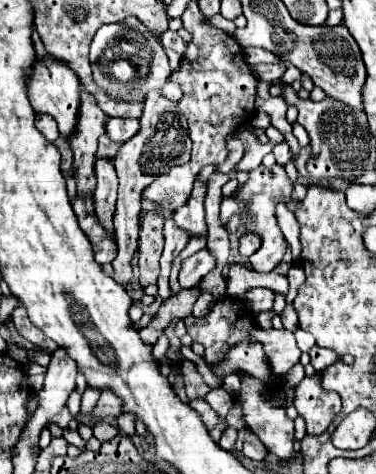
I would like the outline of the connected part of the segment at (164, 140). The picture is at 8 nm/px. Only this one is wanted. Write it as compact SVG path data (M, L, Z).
M151 90L143 104L143 114L139 118L139 132L121 144L117 156L115 156L115 170L119 176L119 198L117 198L117 212L115 212L115 234L117 234L117 246L119 254L113 260L115 268L115 282L123 288L131 286L133 280L133 254L137 250L137 238L139 238L139 212L141 212L141 190L149 186L161 172L167 172L169 168L177 164L185 164L191 158L191 138L187 120L183 118L181 110L175 102L165 100L159 90Z

